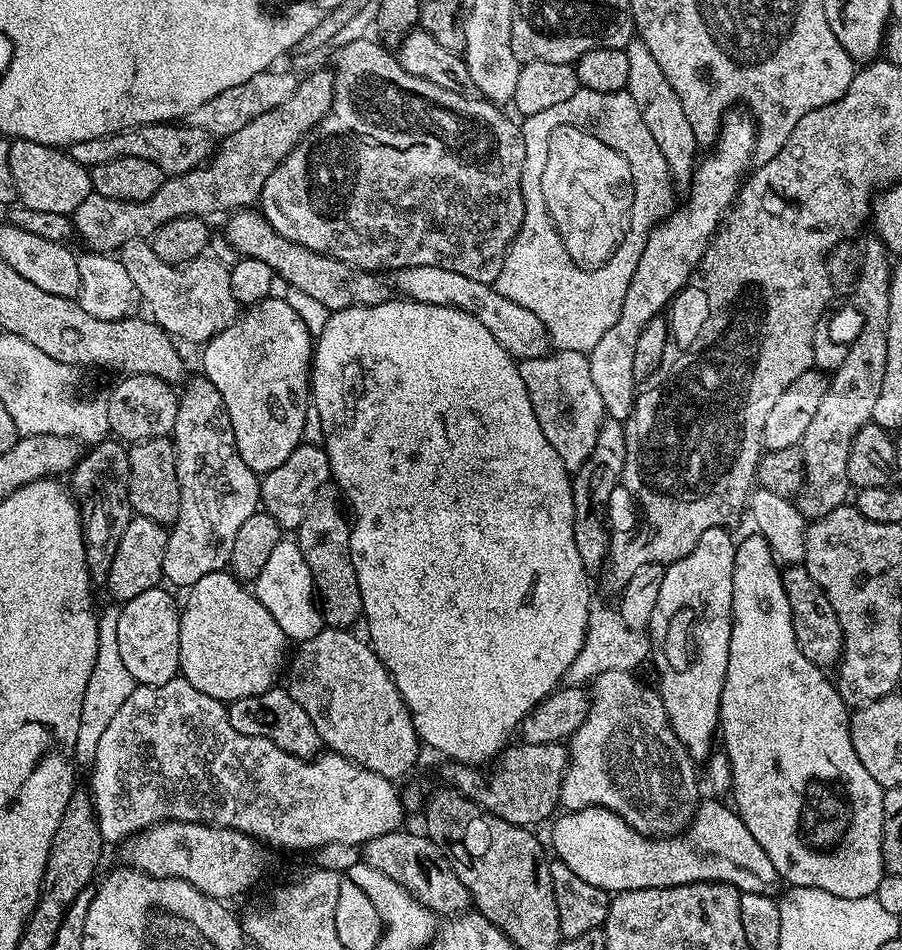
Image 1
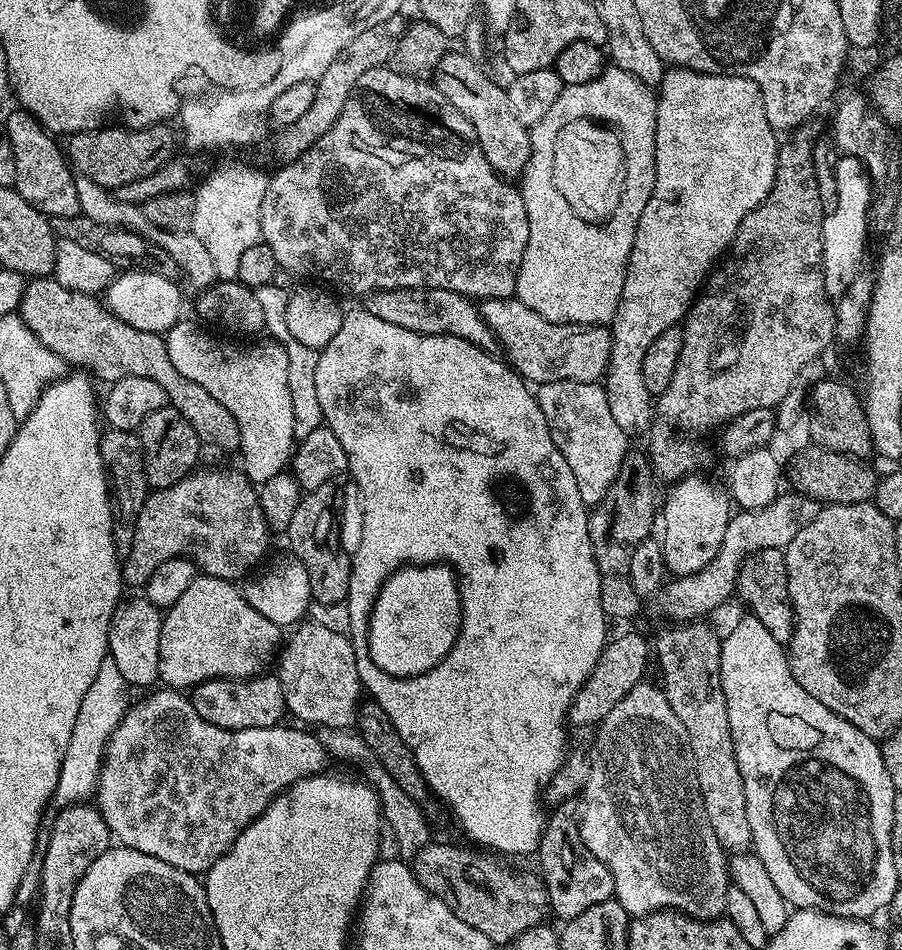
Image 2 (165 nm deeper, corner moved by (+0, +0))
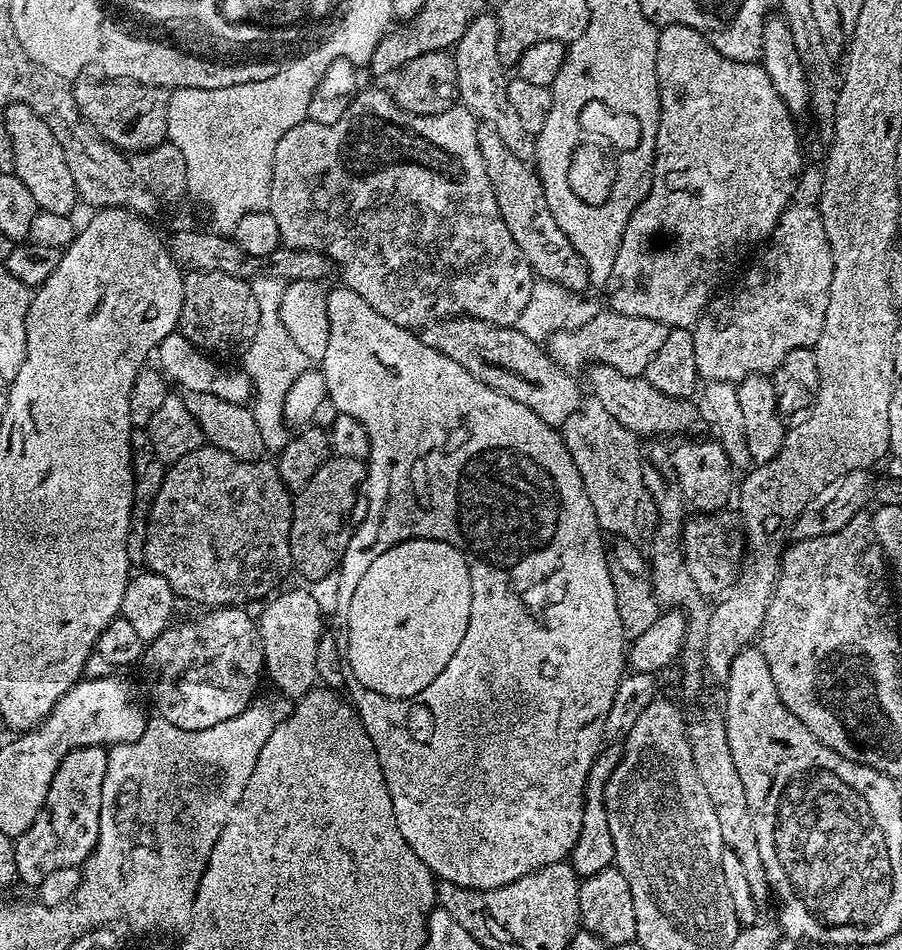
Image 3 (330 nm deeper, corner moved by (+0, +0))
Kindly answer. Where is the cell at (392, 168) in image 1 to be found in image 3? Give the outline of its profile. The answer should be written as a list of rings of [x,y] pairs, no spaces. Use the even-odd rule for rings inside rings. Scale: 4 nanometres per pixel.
[[[368,88],[357,91],[352,97],[350,106],[338,122],[319,124],[306,119],[295,124],[278,142],[274,150],[272,163],[272,181],[268,195],[267,211],[272,213],[274,222],[278,222],[280,242],[283,247],[297,248],[316,252],[340,267],[339,283],[343,287],[354,290],[366,306],[378,310],[382,318],[390,318],[398,326],[409,330],[423,329],[424,325],[441,319],[442,312],[436,308],[452,308],[457,316],[472,316],[487,324],[497,324],[503,328],[514,326],[518,322],[518,314],[526,310],[526,302],[530,302],[534,273],[526,262],[522,250],[518,250],[518,242],[510,238],[510,230],[506,230],[506,222],[502,222],[502,214],[498,210],[498,202],[494,198],[494,190],[490,186],[490,177],[486,174],[486,162],[482,162],[482,150],[478,150],[478,121],[470,109],[453,106],[445,112],[417,114],[407,112],[398,107],[383,88]]]

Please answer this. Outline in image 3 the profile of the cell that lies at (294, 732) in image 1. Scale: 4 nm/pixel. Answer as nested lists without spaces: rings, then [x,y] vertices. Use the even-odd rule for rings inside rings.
[[[229,606],[209,611],[201,620],[190,624],[173,623],[157,640],[145,647],[138,671],[144,675],[148,700],[156,707],[155,715],[182,730],[207,730],[220,722],[241,714],[258,695],[256,687],[265,675],[264,647],[255,619],[247,616],[240,606]]]

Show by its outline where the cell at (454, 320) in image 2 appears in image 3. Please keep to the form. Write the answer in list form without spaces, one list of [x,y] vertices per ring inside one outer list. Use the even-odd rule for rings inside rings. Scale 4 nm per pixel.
[[[455,314],[449,316],[449,320],[441,318],[424,325],[422,339],[426,346],[438,350],[438,354],[446,354],[446,358],[454,358],[454,362],[458,362],[458,366],[470,370],[470,374],[474,374],[474,378],[478,378],[478,382],[490,386],[495,392],[506,398],[514,398],[514,402],[522,402],[522,406],[526,406],[526,410],[534,410],[534,414],[538,414],[538,418],[542,418],[542,422],[547,424],[563,426],[566,418],[570,418],[570,414],[574,414],[580,407],[582,397],[580,397],[579,390],[576,389],[575,382],[572,381],[575,379],[557,367],[548,357],[547,351],[537,341],[526,338],[526,334],[522,334],[514,326],[503,328],[497,324],[487,324],[476,320],[472,316]]]

